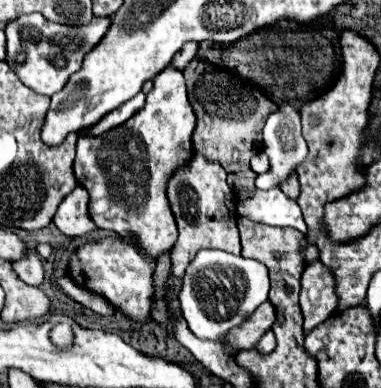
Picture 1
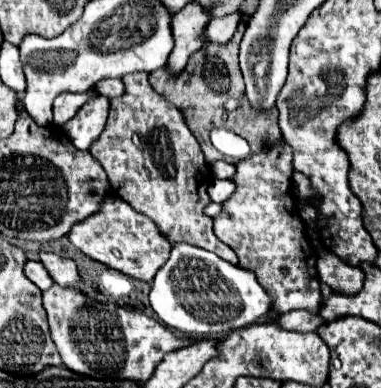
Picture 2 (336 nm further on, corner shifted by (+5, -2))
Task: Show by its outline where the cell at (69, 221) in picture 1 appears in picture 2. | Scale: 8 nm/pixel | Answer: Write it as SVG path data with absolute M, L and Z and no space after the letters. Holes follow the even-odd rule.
M109 195L103 199L101 209L83 219L83 223L75 223L67 237L73 247L87 257L141 281L151 281L159 267L165 265L171 251L171 245L167 245L163 235L159 235L155 223L151 223L151 219L143 219L137 211L131 211L131 205L119 195Z

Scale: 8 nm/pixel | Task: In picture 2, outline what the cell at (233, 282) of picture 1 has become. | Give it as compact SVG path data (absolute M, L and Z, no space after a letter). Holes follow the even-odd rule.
M183 243L171 249L169 261L157 271L151 283L149 301L167 327L187 335L215 339L223 339L231 331L255 323L267 315L271 305L271 299L267 299L253 271L233 265L211 251Z

